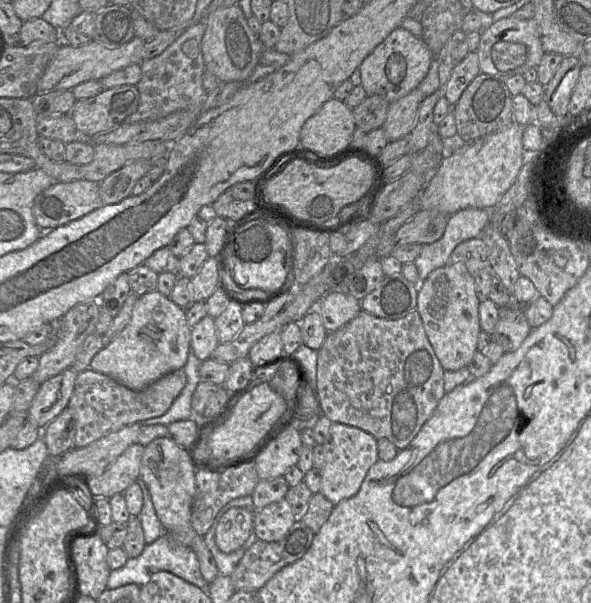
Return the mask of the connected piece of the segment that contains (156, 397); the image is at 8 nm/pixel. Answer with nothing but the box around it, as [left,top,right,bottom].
[67,369,186,449]

